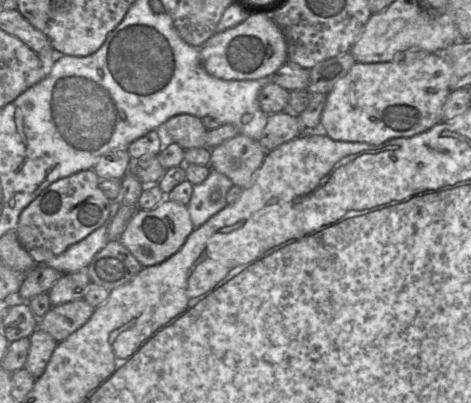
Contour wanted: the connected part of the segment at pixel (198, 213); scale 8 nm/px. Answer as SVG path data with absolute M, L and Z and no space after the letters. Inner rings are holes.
M211 167L207 179L193 185L192 197L187 207L195 228L201 227L227 206L226 194L233 185L228 177Z

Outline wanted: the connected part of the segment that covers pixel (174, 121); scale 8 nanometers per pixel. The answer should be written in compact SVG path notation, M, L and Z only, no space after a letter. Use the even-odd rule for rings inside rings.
M179 114L164 123L174 143L184 150L191 148L207 148L205 137L207 129L200 118L190 114Z

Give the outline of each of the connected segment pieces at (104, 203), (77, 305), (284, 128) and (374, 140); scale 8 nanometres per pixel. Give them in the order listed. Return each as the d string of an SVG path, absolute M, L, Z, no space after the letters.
M93 169L61 178L21 212L16 228L18 240L36 264L45 263L100 228L108 219L111 202L101 190L100 178Z
M85 299L52 306L39 319L38 328L50 334L59 343L81 328L91 318L94 310Z
M283 111L270 114L267 117L267 124L258 140L267 152L291 141L307 132L304 124L298 118L299 114L293 111Z
M428 53L412 62L376 62L356 64L333 86L321 115L320 131L335 141L380 145L391 139L412 137L442 122L442 110L451 92L451 68L441 53Z

